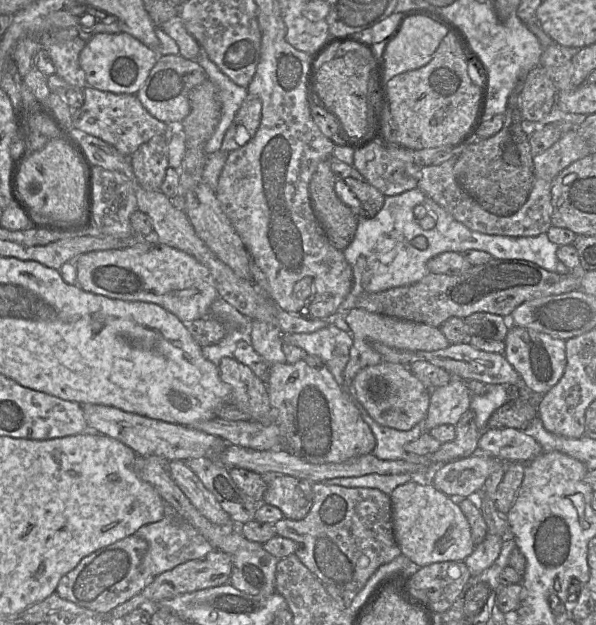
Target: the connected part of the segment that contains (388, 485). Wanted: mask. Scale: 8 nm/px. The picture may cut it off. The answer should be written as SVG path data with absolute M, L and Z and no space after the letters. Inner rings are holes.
M415 472L413 474L373 473L360 477L337 477L325 480L320 483L349 488L376 488L390 496L396 487L410 481L414 481L420 484L430 484L427 482L426 475L423 472Z

